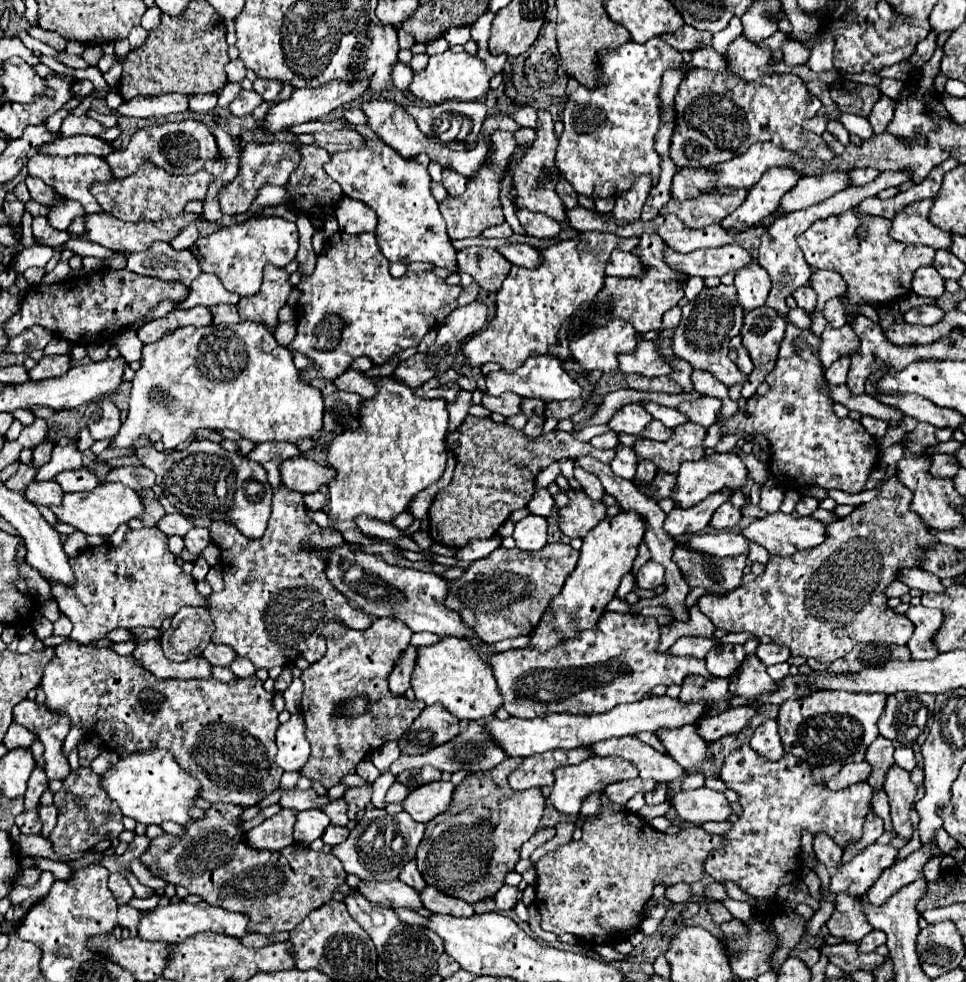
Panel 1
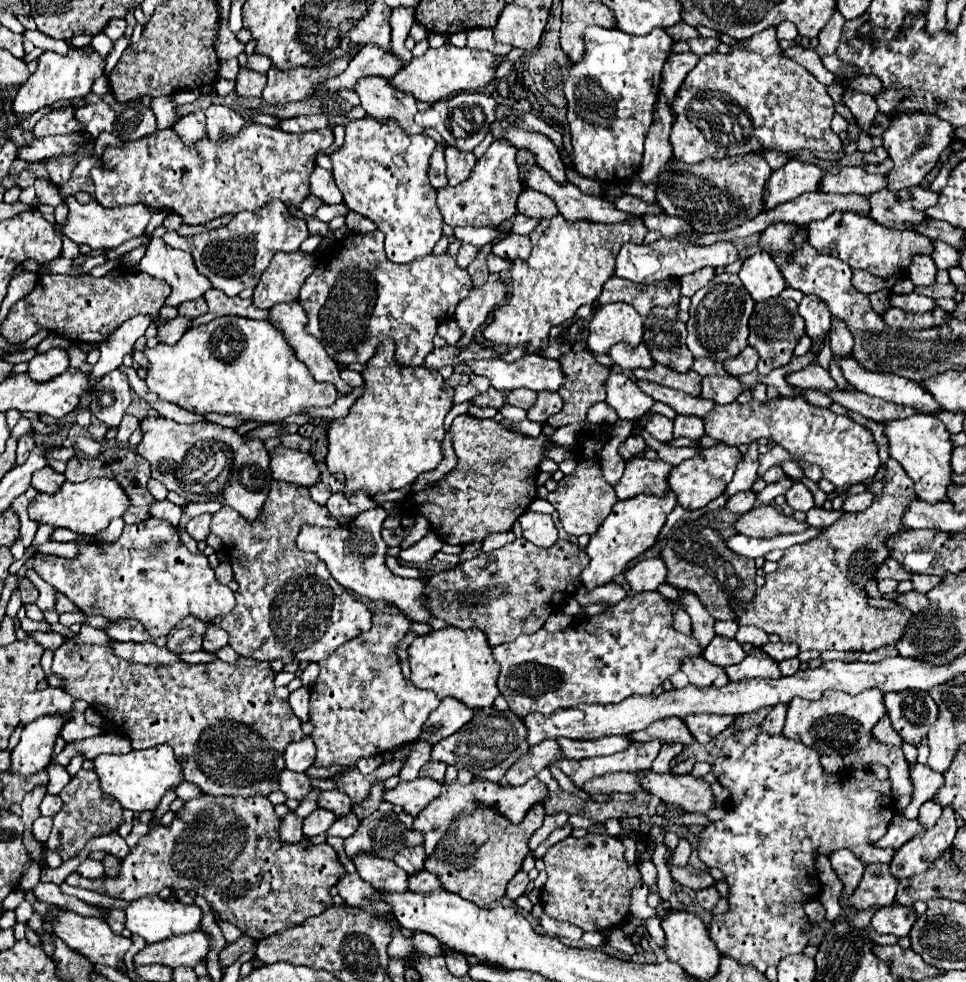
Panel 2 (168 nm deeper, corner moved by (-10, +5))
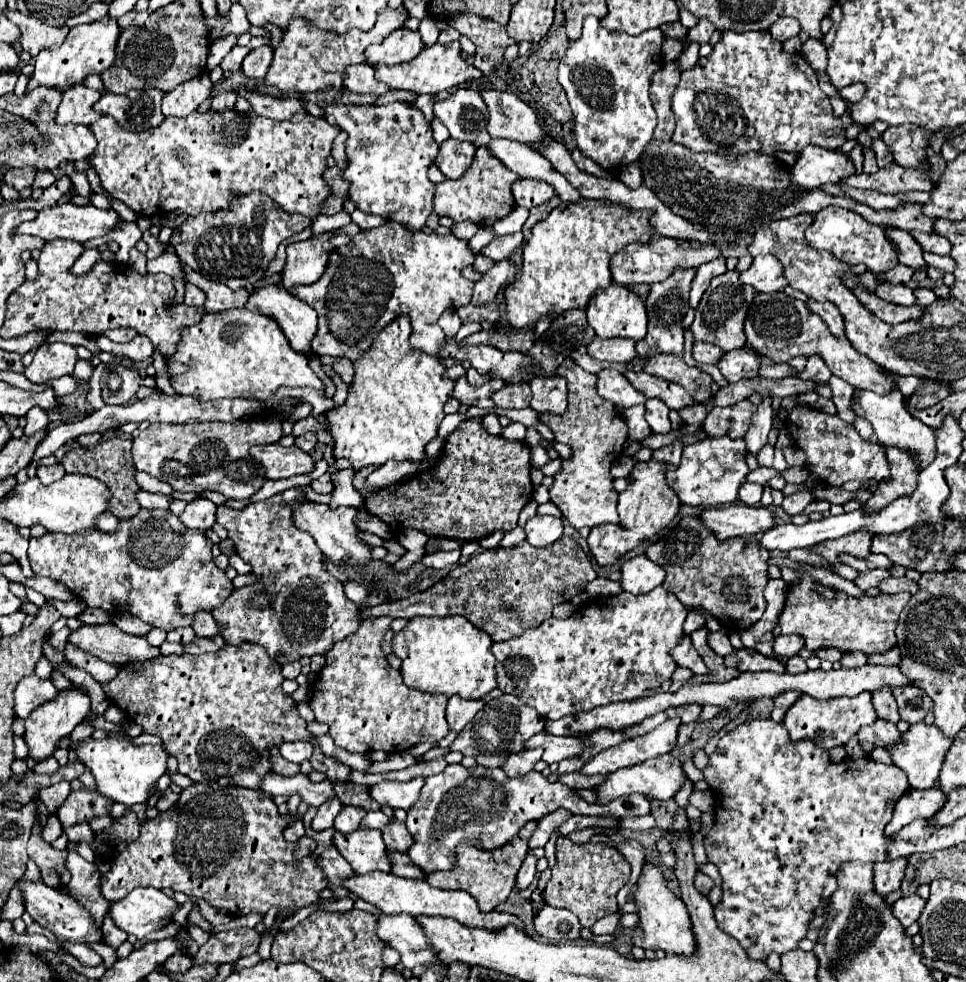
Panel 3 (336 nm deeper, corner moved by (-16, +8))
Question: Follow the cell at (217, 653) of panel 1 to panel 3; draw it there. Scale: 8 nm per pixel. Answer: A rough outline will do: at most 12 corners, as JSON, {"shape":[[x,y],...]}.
{"shape":[[196,613],[192,629],[198,637],[216,637],[220,629],[212,613]]}

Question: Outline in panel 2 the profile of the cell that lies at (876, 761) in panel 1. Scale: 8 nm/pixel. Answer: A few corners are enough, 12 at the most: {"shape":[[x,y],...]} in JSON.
{"shape":[[890,718],[874,726],[874,738],[888,746],[902,746]]}

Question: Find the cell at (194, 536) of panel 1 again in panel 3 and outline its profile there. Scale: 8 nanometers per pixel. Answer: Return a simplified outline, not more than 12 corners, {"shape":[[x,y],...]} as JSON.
{"shape":[[208,499],[186,505],[180,521],[188,529],[208,531],[216,505]]}

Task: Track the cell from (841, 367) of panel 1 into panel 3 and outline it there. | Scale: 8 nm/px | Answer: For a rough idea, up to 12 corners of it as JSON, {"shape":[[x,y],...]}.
{"shape":[[808,299],[808,309],[820,315],[830,331],[844,335],[844,321],[832,303]]}

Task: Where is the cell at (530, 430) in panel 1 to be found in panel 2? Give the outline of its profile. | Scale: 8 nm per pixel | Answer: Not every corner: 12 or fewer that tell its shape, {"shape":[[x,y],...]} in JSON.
{"shape":[[540,392],[528,420],[546,422],[562,410],[558,392]]}

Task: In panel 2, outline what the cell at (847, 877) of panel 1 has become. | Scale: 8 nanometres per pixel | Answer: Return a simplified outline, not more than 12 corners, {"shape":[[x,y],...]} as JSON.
{"shape":[[896,812],[888,832],[876,842],[898,850],[926,828],[918,818]]}

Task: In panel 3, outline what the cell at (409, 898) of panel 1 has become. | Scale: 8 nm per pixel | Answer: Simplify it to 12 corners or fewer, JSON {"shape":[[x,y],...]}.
{"shape":[[334,833],[358,875],[392,871],[382,833]]}

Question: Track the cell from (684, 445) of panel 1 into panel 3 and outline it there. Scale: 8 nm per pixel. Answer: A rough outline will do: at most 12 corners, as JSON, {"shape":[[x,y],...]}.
{"shape":[[702,403],[684,407],[680,413],[684,425],[702,427],[708,411]]}

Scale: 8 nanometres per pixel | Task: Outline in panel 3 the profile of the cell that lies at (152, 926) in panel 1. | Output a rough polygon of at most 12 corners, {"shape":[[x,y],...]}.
{"shape":[[136,887],[110,903],[122,931],[144,939],[172,923],[180,905]]}

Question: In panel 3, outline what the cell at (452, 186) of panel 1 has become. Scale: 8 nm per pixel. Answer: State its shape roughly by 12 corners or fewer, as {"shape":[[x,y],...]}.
{"shape":[[448,139],[436,165],[448,179],[460,179],[472,165],[476,147]]}

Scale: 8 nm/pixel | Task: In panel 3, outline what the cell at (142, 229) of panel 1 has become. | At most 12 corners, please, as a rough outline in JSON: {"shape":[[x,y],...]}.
{"shape":[[66,205],[42,209],[16,233],[78,243],[108,235],[114,209]]}

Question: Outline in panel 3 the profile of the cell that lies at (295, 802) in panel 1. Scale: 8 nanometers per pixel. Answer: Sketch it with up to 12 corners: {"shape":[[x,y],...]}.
{"shape":[[272,749],[272,771],[278,775],[300,773],[300,765],[288,763]]}

